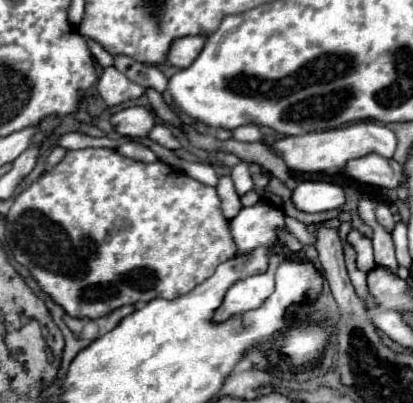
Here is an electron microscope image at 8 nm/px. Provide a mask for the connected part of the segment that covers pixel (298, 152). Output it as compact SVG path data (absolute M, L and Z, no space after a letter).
M354 122L346 124L342 128L322 130L322 132L308 132L302 136L284 136L272 142L272 150L286 162L286 166L292 172L326 172L326 174L338 174L344 172L348 162L378 154L382 158L392 158L396 150L396 136L392 130L388 130L384 124L376 122Z

